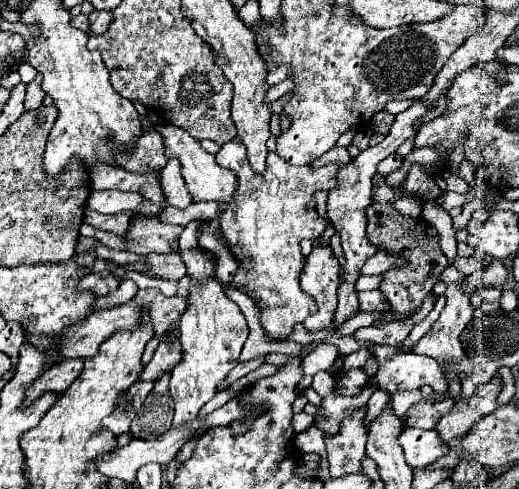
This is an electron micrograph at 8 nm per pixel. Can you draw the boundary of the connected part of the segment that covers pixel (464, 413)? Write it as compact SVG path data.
M495 375L487 383L483 383L483 387L479 387L467 403L455 405L451 409L451 413L447 413L437 423L437 431L439 431L441 439L445 443L449 443L451 439L469 431L483 415L493 413L497 409L497 397L499 397L501 389L503 389L503 381L499 375Z

